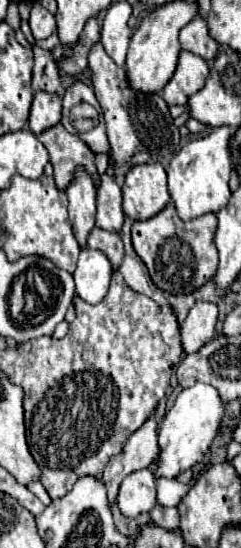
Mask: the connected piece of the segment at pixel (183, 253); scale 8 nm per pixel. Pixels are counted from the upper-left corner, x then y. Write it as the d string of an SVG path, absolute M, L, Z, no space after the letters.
M167 204L157 216L145 222L133 222L131 228L133 248L145 262L155 286L171 294L189 294L203 286L215 274L217 266L217 248L213 242L215 228L217 228L215 214L203 214L189 222L183 222L177 216L175 206Z

